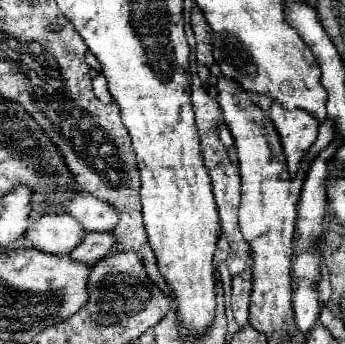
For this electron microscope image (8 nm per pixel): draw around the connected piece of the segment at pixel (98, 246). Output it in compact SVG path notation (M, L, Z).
M89 233L85 241L73 253L69 253L69 257L81 263L95 265L113 251L117 251L117 241L113 233Z

